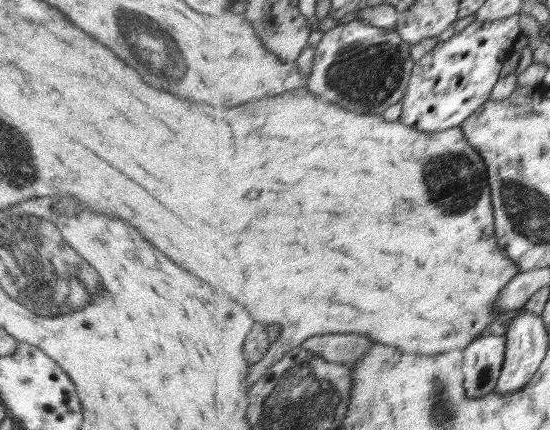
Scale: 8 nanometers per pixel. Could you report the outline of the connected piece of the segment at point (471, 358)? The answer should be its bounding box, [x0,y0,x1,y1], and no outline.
[465,335,507,399]

